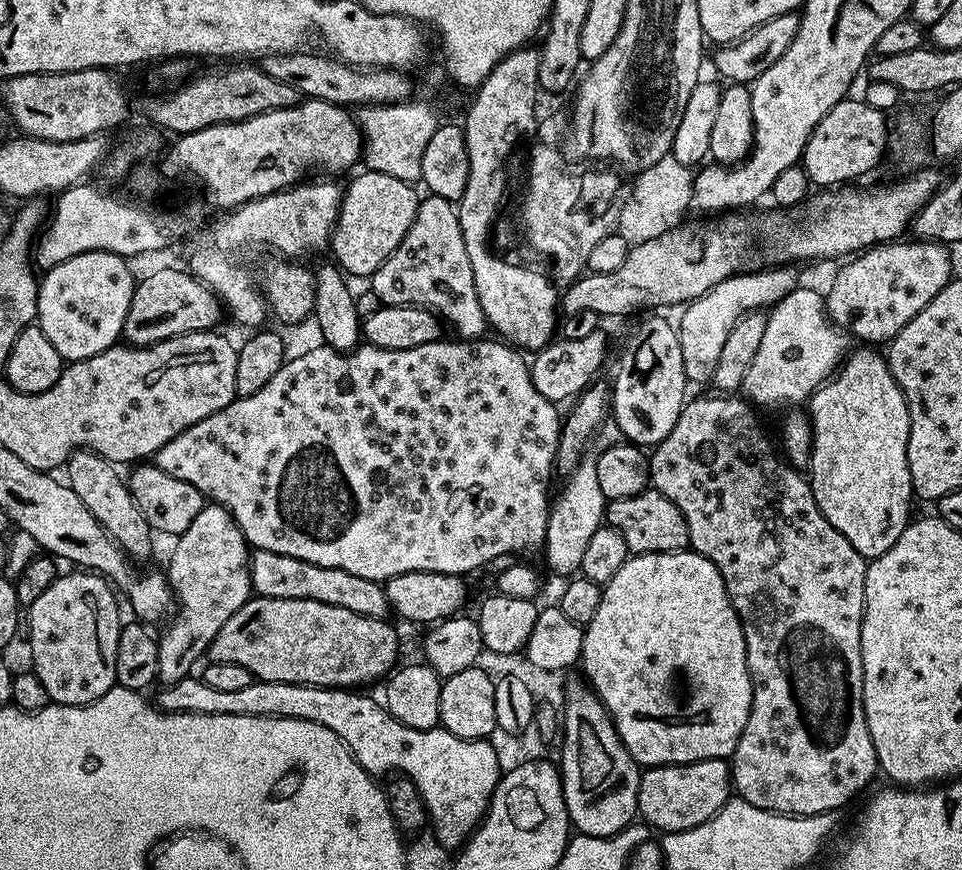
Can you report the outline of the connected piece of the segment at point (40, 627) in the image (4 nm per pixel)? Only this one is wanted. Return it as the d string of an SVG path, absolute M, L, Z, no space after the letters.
M91 570L68 571L72 572L65 576L64 573L57 575L53 583L26 608L26 629L28 644L33 647L31 671L35 672L38 682L46 686L49 701L81 708L84 704L94 703L102 698L102 694L117 687L114 658L118 658L118 634L122 619L120 620L120 608L116 605L117 593L105 577Z

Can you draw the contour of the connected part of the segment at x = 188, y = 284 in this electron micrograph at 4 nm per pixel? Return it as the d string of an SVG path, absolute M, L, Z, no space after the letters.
M181 267L166 269L137 281L122 336L131 347L148 347L182 333L211 331L223 314L219 296L208 285Z

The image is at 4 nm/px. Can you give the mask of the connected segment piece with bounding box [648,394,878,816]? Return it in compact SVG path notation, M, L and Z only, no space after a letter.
M711 394L711 395L712 395L712 396L700 396L700 397L698 397L698 398L697 398L697 400L692 400L692 399L689 399L689 400L688 400L688 401L687 401L687 403L685 403L685 405L684 405L684 409L683 409L683 410L681 410L681 411L680 411L680 417L679 417L679 418L678 418L678 422L677 422L677 423L676 423L676 425L675 425L675 426L674 426L674 430L670 430L670 434L666 434L666 438L665 438L665 439L664 439L664 440L663 440L663 442L661 442L661 444L658 444L658 445L655 445L655 447L653 447L653 448L652 448L652 449L651 449L651 452L650 452L650 455L649 455L649 456L648 456L648 479L649 479L649 481L650 481L650 484L651 484L651 487L652 487L652 488L653 488L653 489L655 489L655 491L658 491L658 492L661 492L661 493L662 493L662 494L663 494L663 496L665 496L665 497L666 497L666 498L670 498L670 502L674 502L674 506L678 506L678 510L682 510L682 518L686 518L686 526L687 526L687 527L688 527L688 542L689 542L689 545L690 545L690 548L691 548L691 551L693 551L693 552L696 552L696 553L698 553L698 555L699 555L699 556L704 556L704 557L706 557L706 558L707 558L707 560L712 560L712 561L713 561L713 562L714 562L714 566L715 566L715 567L716 567L716 569L717 569L717 570L718 570L718 571L719 571L719 572L720 572L720 573L721 573L721 574L722 574L722 578L723 578L723 579L724 579L724 585L725 585L725 586L726 586L726 590L727 590L727 591L728 591L728 597L729 597L729 598L730 598L730 602L731 602L731 603L732 603L732 605L733 605L733 606L734 606L734 610L735 610L735 611L736 611L736 613L737 613L737 614L738 614L738 618L739 618L739 619L740 619L740 625L741 625L741 626L742 626L742 630L743 630L743 631L744 631L744 641L745 641L745 642L746 642L746 658L747 658L747 659L748 659L748 673L749 673L749 674L750 674L750 678L751 678L751 679L752 679L752 705L751 705L751 706L750 706L750 718L749 718L749 719L748 719L748 721L747 721L747 722L746 722L746 730L742 730L742 734L741 734L741 735L740 735L740 741L739 741L739 742L738 742L738 746L737 746L737 747L736 747L736 749L734 749L734 750L733 750L733 752L732 752L732 754L731 754L731 757L730 757L730 767L731 767L731 770L732 770L732 787L733 787L733 789L734 789L734 792L735 792L735 795L736 795L736 796L737 796L737 797L739 797L739 799L742 799L742 800L745 800L745 801L746 801L746 802L750 802L750 803L751 803L751 804L753 804L753 805L754 805L754 806L758 806L758 807L759 807L759 808L761 808L761 809L762 809L762 810L766 810L766 811L767 811L767 812L780 812L780 813L782 813L782 815L784 815L784 816L820 816L820 815L822 815L822 814L823 814L823 813L824 813L824 812L831 812L831 813L835 813L835 812L836 812L836 811L837 811L837 809L836 809L836 808L840 808L840 807L842 807L842 806L843 806L843 804L848 804L848 803L850 803L850 802L851 802L851 800L852 800L852 799L854 799L854 798L855 798L855 796L856 796L856 795L858 795L858 794L859 794L859 792L860 792L860 791L862 791L862 790L863 790L863 788L864 788L864 787L866 787L866 786L867 786L867 784L868 784L868 783L870 783L870 782L871 782L871 780L872 780L872 775L874 775L874 774L875 774L875 775L877 775L877 772L878 772L878 765L877 765L877 762L876 762L876 751L875 751L875 750L874 750L874 742L873 742L873 741L872 741L872 739L871 739L871 738L870 738L870 726L866 726L866 710L865 710L865 709L864 709L864 699L863 699L863 698L862 698L862 682L863 682L863 681L864 681L864 675L863 675L863 674L862 674L862 650L861 650L861 649L860 649L860 631L861 631L861 630L862 630L862 618L863 618L863 617L864 617L864 587L865 587L865 586L866 586L866 570L867 570L867 569L868 569L868 564L867 564L867 563L866 563L866 557L864 557L864 556L863 556L863 555L862 555L862 554L858 554L858 550L854 550L854 546L850 546L850 542L846 542L846 538L845 538L845 537L844 537L844 536L843 536L843 535L842 535L842 534L838 534L838 530L834 530L834 526L830 526L830 522L829 522L829 521L828 521L828 519L826 519L826 517L824 517L824 515L823 515L823 514L822 514L822 510L818 510L818 502L814 502L814 494L813 494L813 493L812 493L812 486L811 486L811 483L809 483L809 481L808 481L808 480L807 480L807 479L805 479L805 477L804 477L804 476L803 476L803 475L801 475L801 473L800 473L800 476L801 476L801 477L800 477L800 476L799 476L799 474L798 474L798 473L796 473L796 472L799 472L799 471L797 471L797 469L796 469L796 468L795 468L795 467L793 467L793 465L792 465L792 464L791 464L791 463L789 463L789 461L788 461L788 460L787 460L787 459L785 459L785 457L784 457L784 456L783 456L783 455L781 455L781 453L780 453L780 452L779 452L779 451L778 451L778 448L777 448L777 452L778 452L778 453L776 453L776 448L775 448L775 446L774 446L774 445L772 445L772 440L771 440L771 438L770 438L770 437L768 437L768 436L767 436L767 434L766 434L766 433L764 433L764 428L763 428L763 426L762 426L762 425L760 425L760 420L759 420L759 418L758 418L758 417L756 417L756 412L755 412L755 410L756 410L756 411L757 411L757 409L756 409L756 408L755 408L755 407L753 407L753 405L752 405L752 404L751 404L751 403L749 403L749 401L748 401L748 400L747 400L747 399L744 399L744 398L741 398L741 397L740 397L740 396L739 396L739 395L736 395L736 394Z

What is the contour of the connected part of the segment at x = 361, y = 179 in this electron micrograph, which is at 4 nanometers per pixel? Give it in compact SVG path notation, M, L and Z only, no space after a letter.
M369 170L362 172L361 176L356 176L349 182L348 188L346 184L343 189L340 198L340 212L336 216L336 224L332 227L330 253L332 252L333 256L331 259L349 277L370 278L376 273L378 266L382 266L382 262L386 262L386 258L390 258L390 254L394 254L394 250L398 248L398 242L402 242L402 238L406 236L406 230L410 230L410 226L414 222L418 195L416 196L414 190L416 188L411 183L400 181L389 174Z

